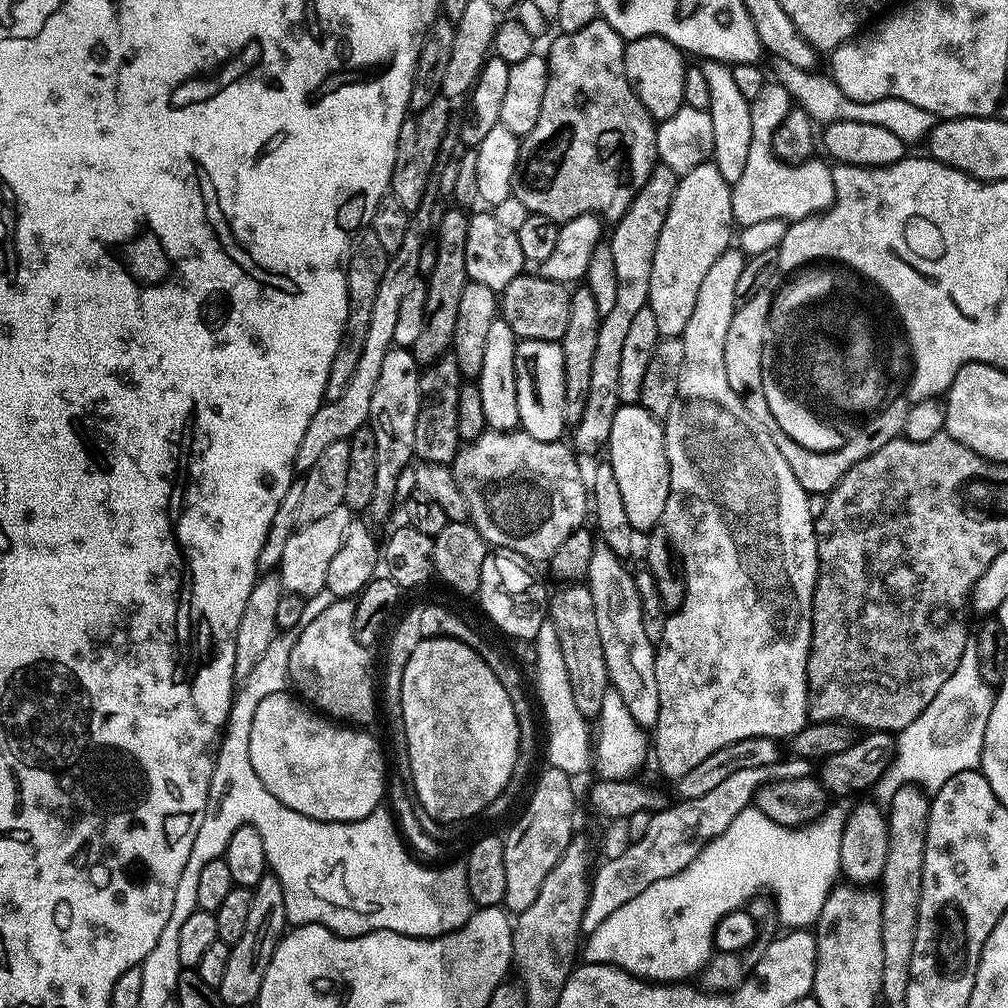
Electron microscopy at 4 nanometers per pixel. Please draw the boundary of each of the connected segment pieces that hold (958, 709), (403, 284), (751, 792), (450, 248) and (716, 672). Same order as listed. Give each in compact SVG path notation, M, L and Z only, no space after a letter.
M970 642L958 662L958 670L950 674L934 702L930 702L930 706L926 706L926 710L922 710L922 714L895 737L896 755L874 786L875 799L891 801L898 789L909 786L919 786L925 793L935 794L954 778L954 774L979 769L993 699L993 685L982 678L978 650L975 643Z
M429 192L424 196L422 206L409 215L405 237L402 238L402 243L398 246L398 250L389 257L386 272L382 276L381 285L378 286L377 297L374 298L374 307L370 312L370 326L367 327L366 334L364 335L364 342L360 347L360 357L357 358L356 365L354 366L354 374L350 374L350 382L346 382L346 390L342 390L342 398L334 398L321 404L318 411L314 414L314 418L310 418L310 426L306 426L306 434L302 434L302 442L298 442L295 467L297 473L303 474L307 472L310 466L314 466L314 462L318 462L318 458L331 443L347 439L354 434L354 430L363 428L368 424L370 398L374 398L374 386L378 386L378 373L382 370L382 361L386 359L386 354L394 346L392 339L394 338L395 322L398 319L399 304L402 303L403 295L406 294L410 282L419 277L418 263L420 251L434 228L434 216L432 220L431 212L434 206L434 198L435 195Z
M780 758L770 766L758 766L754 770L738 770L719 786L714 786L714 790L702 794L702 798L672 802L668 808L655 813L650 830L646 830L642 838L633 840L626 854L597 865L588 896L588 907L583 912L581 933L586 936L592 934L606 918L614 914L614 910L618 910L618 906L626 906L630 898L638 898L646 886L683 870L710 841L726 830L726 826L730 826L742 810L749 808L763 784L771 784L774 780L801 780L803 776L813 775L813 761L787 759Z
M452 206L452 209L441 220L439 217L438 227L434 232L437 262L434 272L426 278L428 286L426 318L422 322L422 331L419 333L417 341L412 344L410 349L415 360L422 366L427 366L445 355L452 343L454 326L458 322L458 301L462 299L462 290L470 282L466 274L466 226L468 225L468 217L467 211Z
M729 246L706 273L706 279L703 280L702 287L698 289L698 302L694 302L694 314L690 314L690 322L686 322L686 330L682 337L686 346L686 362L682 366L682 378L678 382L678 394L674 398L674 406L670 414L663 421L666 458L670 462L670 494L666 498L662 527L668 533L677 557L682 561L686 586L684 604L665 619L656 648L658 722L654 729L654 760L656 756L656 764L668 782L682 778L682 774L694 770L698 762L706 762L706 758L710 758L714 750L722 750L722 746L730 746L730 742L742 742L742 738L762 738L763 736L791 738L810 722L806 666L812 645L812 603L820 559L816 549L816 522L810 516L807 501L809 492L794 476L790 462L782 458L782 450L778 450L766 426L762 426L762 422L758 422L758 418L754 418L754 414L746 410L744 397L739 396L730 388L730 381L726 378L726 334L730 330L730 318L734 318L738 307L736 291L745 259L739 247Z

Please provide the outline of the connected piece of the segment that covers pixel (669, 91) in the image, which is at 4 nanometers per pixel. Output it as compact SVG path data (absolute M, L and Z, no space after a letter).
M643 36L637 40L627 41L624 45L624 73L626 78L638 94L642 106L646 106L648 113L657 122L678 114L678 110L685 107L684 83L686 82L689 65L684 64L684 59L686 59L686 56L680 47L661 36Z

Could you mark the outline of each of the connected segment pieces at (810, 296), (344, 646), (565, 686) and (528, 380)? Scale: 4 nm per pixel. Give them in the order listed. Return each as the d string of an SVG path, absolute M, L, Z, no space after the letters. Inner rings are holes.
M818 255L817 257L804 257L804 260L798 262L795 270L787 273L783 279L784 285L780 289L777 287L772 297L772 312L768 316L768 333L764 339L764 349L762 350L762 390L766 394L766 398L770 398L770 394L778 392L784 398L788 398L792 404L798 404L800 408L804 408L812 416L812 420L820 422L822 426L838 426L834 422L828 422L828 418L844 418L846 410L852 410L856 416L875 415L877 410L888 405L888 401L897 399L902 392L902 384L899 384L900 376L907 377L911 373L914 367L914 357L899 312L896 311L892 301L885 296L884 291L870 278L870 274L866 274L866 270L858 270L858 266L854 266L844 257ZM848 340L853 340L854 343L864 347L864 357L860 360L860 377L852 376L852 360L848 357Z
M336 598L314 622L303 625L297 631L294 650L290 650L290 670L288 679L294 689L311 707L323 715L337 721L347 722L352 726L368 726L378 712L378 692L372 689L372 660L368 657L369 649L358 642L354 634L355 603L348 598Z
M551 620L542 624L534 641L536 647L536 692L542 706L548 728L548 761L556 769L571 776L587 770L590 764L589 719L578 710L574 703L573 687L570 684L566 660L562 655L557 628Z
M520 340L516 345L514 374L518 386L519 427L538 442L554 442L563 437L566 378L562 346L555 340Z

